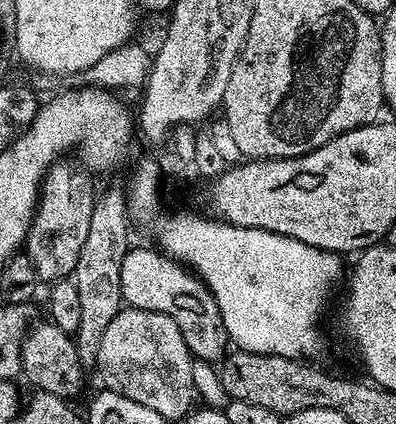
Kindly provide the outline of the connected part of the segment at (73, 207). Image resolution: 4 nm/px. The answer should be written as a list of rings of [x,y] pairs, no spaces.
[[[59,160],[50,167],[46,179],[42,181],[42,192],[34,212],[34,219],[30,225],[30,232],[26,235],[24,250],[29,255],[31,264],[37,277],[46,284],[53,284],[62,279],[69,279],[77,266],[80,250],[84,240],[88,237],[88,228],[91,227],[93,206],[96,199],[94,182],[89,173],[81,165],[66,162],[70,160]]]

